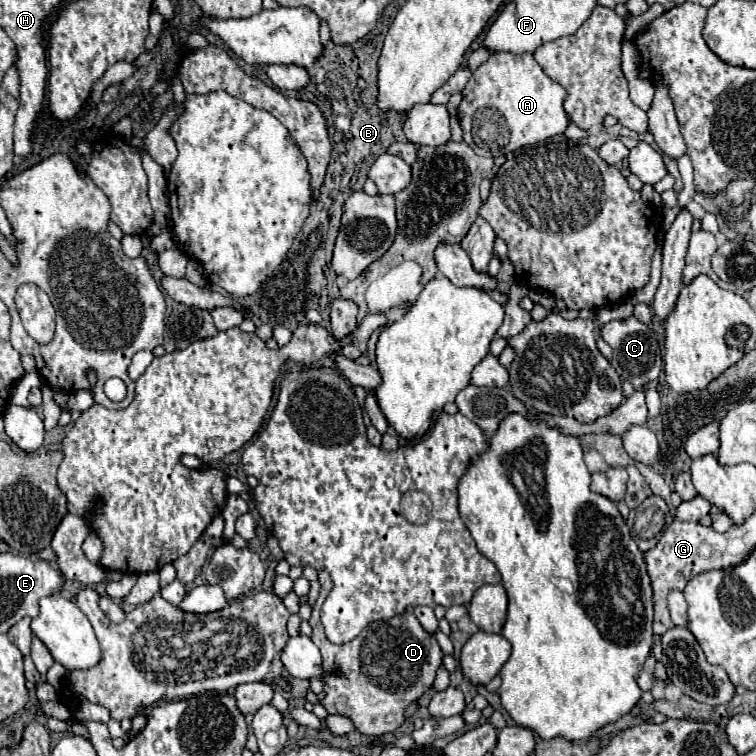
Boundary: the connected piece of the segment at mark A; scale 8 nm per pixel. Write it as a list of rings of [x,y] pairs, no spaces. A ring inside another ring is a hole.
[[[496,51],[472,73],[472,79],[462,91],[458,119],[464,141],[482,157],[500,157],[548,137],[562,135],[570,125],[570,117],[564,111],[566,97],[568,91],[542,71],[532,53],[514,55]]]

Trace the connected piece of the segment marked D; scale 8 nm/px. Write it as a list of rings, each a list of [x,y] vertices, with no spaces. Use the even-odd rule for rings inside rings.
[[[328,571],[318,573],[322,589],[320,595],[312,607],[312,641],[320,647],[320,653],[324,655],[324,667],[326,671],[342,669],[342,677],[328,675],[322,679],[326,697],[322,699],[322,705],[330,715],[342,715],[348,717],[356,731],[380,737],[386,733],[396,731],[404,723],[404,711],[410,703],[418,701],[426,689],[432,687],[436,669],[442,665],[442,649],[436,643],[434,635],[426,633],[418,619],[412,613],[396,615],[388,621],[372,623],[372,627],[366,627],[356,639],[344,645],[334,645],[326,639],[324,627],[320,623],[320,609],[326,599],[326,595],[332,589],[332,579]]]

